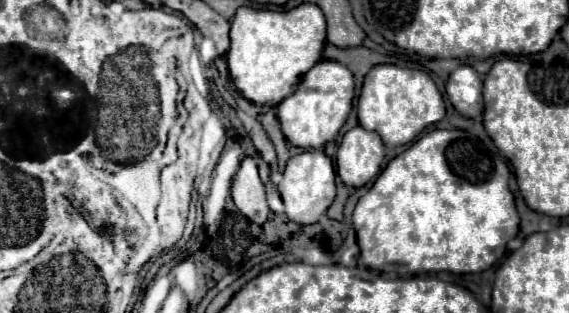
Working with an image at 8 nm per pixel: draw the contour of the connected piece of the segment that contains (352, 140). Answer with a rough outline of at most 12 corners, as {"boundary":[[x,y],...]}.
{"boundary":[[361,125],[343,135],[337,175],[347,187],[377,177],[385,147]]}

